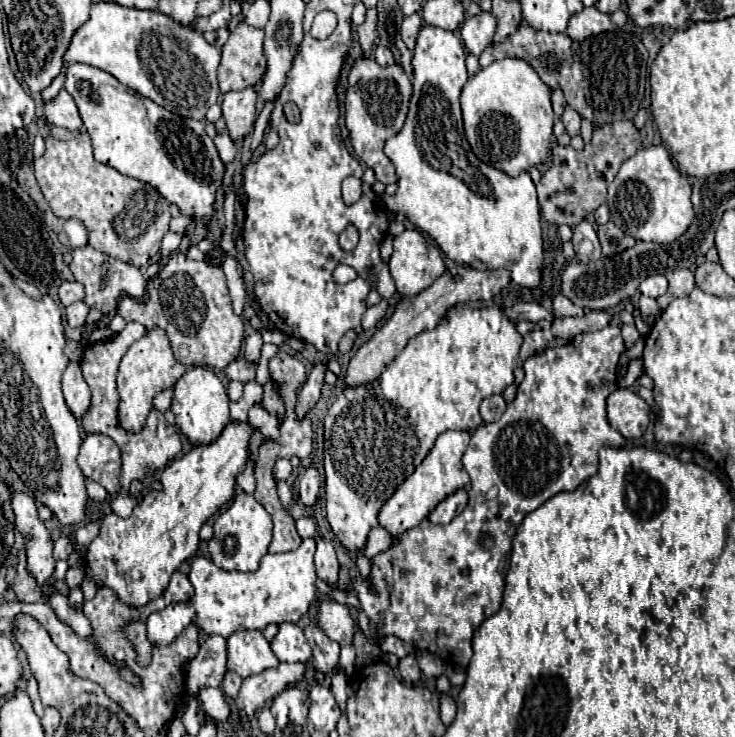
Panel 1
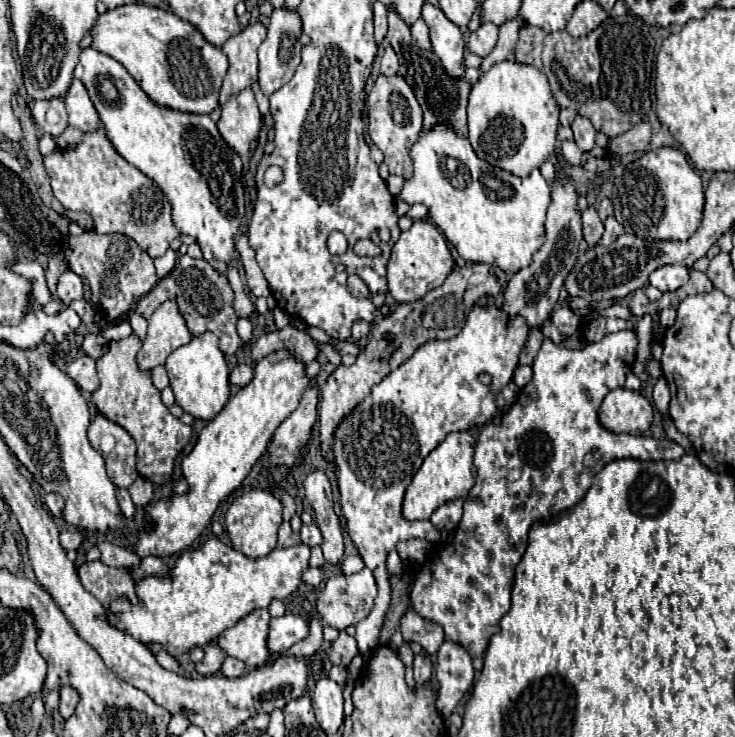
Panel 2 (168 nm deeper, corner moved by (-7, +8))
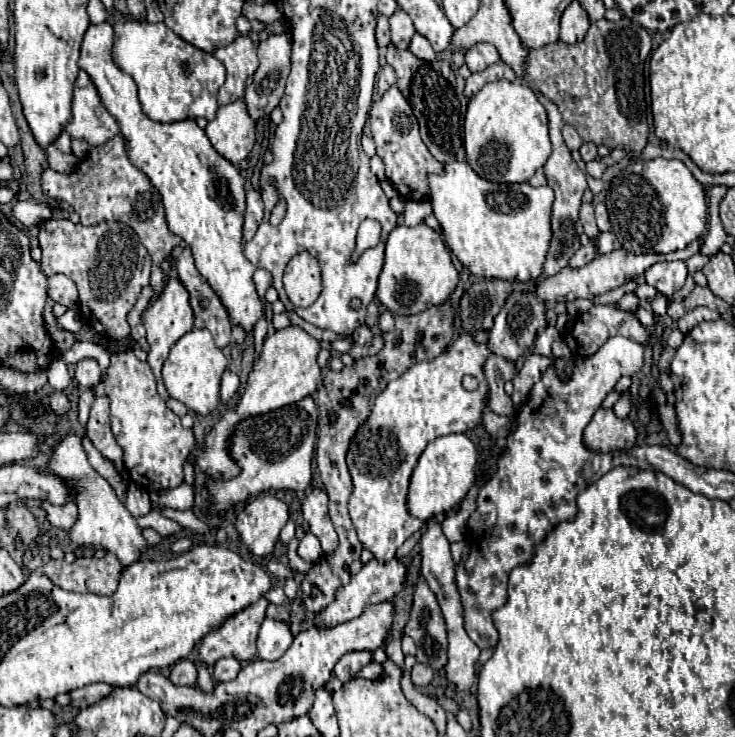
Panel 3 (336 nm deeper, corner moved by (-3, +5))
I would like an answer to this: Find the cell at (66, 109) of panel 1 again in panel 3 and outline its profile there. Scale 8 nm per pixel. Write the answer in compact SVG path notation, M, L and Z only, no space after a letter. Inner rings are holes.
M80 70L74 86L72 120L66 126L66 132L72 138L86 140L90 146L100 146L102 142L110 140L120 132L116 118L104 108L94 82L84 70ZM98 104L100 104L100 116L98 116Z

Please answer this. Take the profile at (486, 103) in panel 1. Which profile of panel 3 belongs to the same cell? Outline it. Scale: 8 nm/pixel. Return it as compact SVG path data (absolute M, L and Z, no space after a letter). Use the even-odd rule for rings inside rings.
M496 80L486 84L468 104L464 120L464 148L472 170L498 184L528 182L552 154L548 118L532 88L520 80Z

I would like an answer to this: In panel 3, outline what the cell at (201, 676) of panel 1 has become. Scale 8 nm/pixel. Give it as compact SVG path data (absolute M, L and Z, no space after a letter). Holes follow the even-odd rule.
M180 660L172 666L168 678L170 678L170 682L174 682L174 686L194 686L194 682L198 678L198 672L196 672L194 662Z

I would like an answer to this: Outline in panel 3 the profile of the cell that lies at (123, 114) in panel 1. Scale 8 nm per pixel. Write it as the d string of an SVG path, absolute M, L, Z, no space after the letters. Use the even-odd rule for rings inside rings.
M110 22L102 24L90 24L84 42L80 48L80 60L78 66L88 72L88 76L94 80L100 98L106 106L106 110L118 120L120 124L120 134L128 140L128 156L136 168L140 168L154 184L154 188L162 196L162 204L166 210L166 220L170 232L180 236L192 250L196 268L198 272L208 280L210 288L218 294L220 302L228 310L230 322L244 328L244 332L252 332L254 324L264 318L264 300L256 294L252 274L256 272L256 266L246 260L242 254L244 244L242 244L242 224L244 224L244 208L246 208L246 190L244 190L244 178L240 170L224 160L210 144L208 136L204 130L194 122L194 120L182 120L182 122L170 122L170 124L160 124L150 120L142 110L140 102L136 96L136 84L134 80L118 68L118 64L112 58L112 44L114 44L114 30Z

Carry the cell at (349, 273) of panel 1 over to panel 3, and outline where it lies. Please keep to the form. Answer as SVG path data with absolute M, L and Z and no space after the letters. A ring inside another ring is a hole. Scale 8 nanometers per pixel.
M372 219L364 220L357 233L356 249L352 254L352 261L355 262L360 254L367 248L376 246L380 241L381 225Z

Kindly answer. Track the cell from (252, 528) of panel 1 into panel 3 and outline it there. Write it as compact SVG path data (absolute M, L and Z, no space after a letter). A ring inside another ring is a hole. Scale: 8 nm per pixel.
M272 494L252 498L236 516L240 538L256 556L272 554L286 522L288 506Z

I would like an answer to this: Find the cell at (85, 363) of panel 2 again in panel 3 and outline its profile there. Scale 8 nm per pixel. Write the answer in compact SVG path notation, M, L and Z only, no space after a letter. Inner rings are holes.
M86 358L86 360L80 360L76 364L76 370L74 370L74 378L78 380L78 384L82 384L84 388L92 388L100 382L100 366L96 360L92 358Z

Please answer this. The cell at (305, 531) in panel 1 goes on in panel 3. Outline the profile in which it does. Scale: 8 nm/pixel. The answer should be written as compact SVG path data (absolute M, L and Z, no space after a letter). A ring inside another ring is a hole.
M306 532L306 536L300 540L298 556L300 556L302 560L306 560L306 562L318 562L318 558L322 556L320 542L318 542L318 538L316 538L312 532Z

